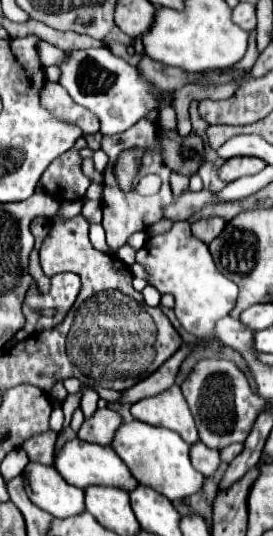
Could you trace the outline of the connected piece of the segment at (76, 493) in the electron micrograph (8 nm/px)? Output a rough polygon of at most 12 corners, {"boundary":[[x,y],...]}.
{"boundary":[[28,463],[28,495],[58,519],[86,511],[84,489]]}

